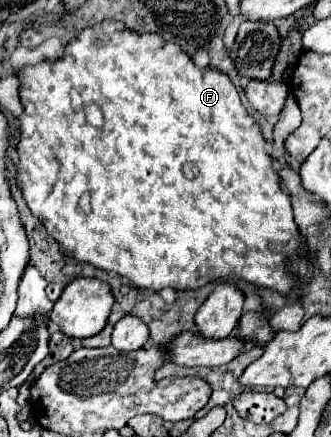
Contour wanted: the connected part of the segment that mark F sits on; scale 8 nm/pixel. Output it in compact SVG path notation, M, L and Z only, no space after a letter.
M109 20L83 30L73 42L65 46L61 60L25 66L17 76L21 82L19 94L23 102L23 114L19 116L21 138L17 144L17 180L23 188L23 198L29 204L33 216L43 222L45 230L57 240L63 254L79 262L93 264L105 272L115 272L121 278L127 278L133 286L153 292L159 292L167 286L179 292L197 290L215 280L245 280L257 288L267 288L279 292L281 296L289 296L291 290L299 284L299 276L293 274L291 256L303 254L309 266L311 258L307 254L301 232L293 222L289 196L281 188L281 180L273 170L273 158L267 154L267 140L263 138L259 122L243 108L235 86L223 72L213 68L197 68L177 44L163 42L159 34L141 36L121 26L121 22Z

